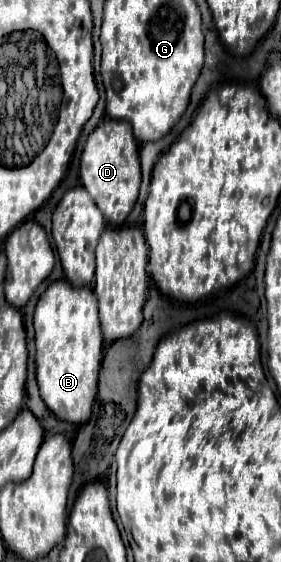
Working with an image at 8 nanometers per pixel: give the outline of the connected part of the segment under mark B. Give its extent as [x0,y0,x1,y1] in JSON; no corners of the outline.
[35,280,103,424]

